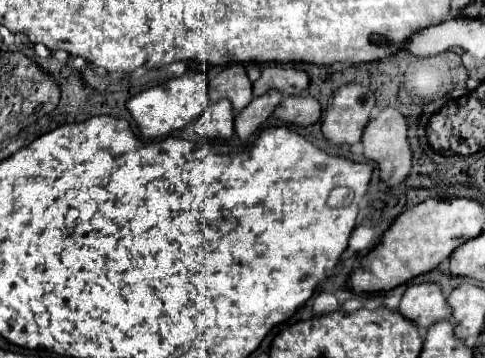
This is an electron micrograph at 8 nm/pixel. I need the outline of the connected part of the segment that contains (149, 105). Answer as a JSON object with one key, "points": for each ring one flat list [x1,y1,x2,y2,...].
{"points":[[187,69,187,73,183,77,177,77,177,79,167,81,165,85,141,91,127,101,127,109,131,111,133,119,137,121,141,135,149,137,149,139,165,137,171,131,177,131,181,127,185,127,187,123,195,121,195,117,199,117,199,113,205,107,207,107,205,77,195,69]]}

